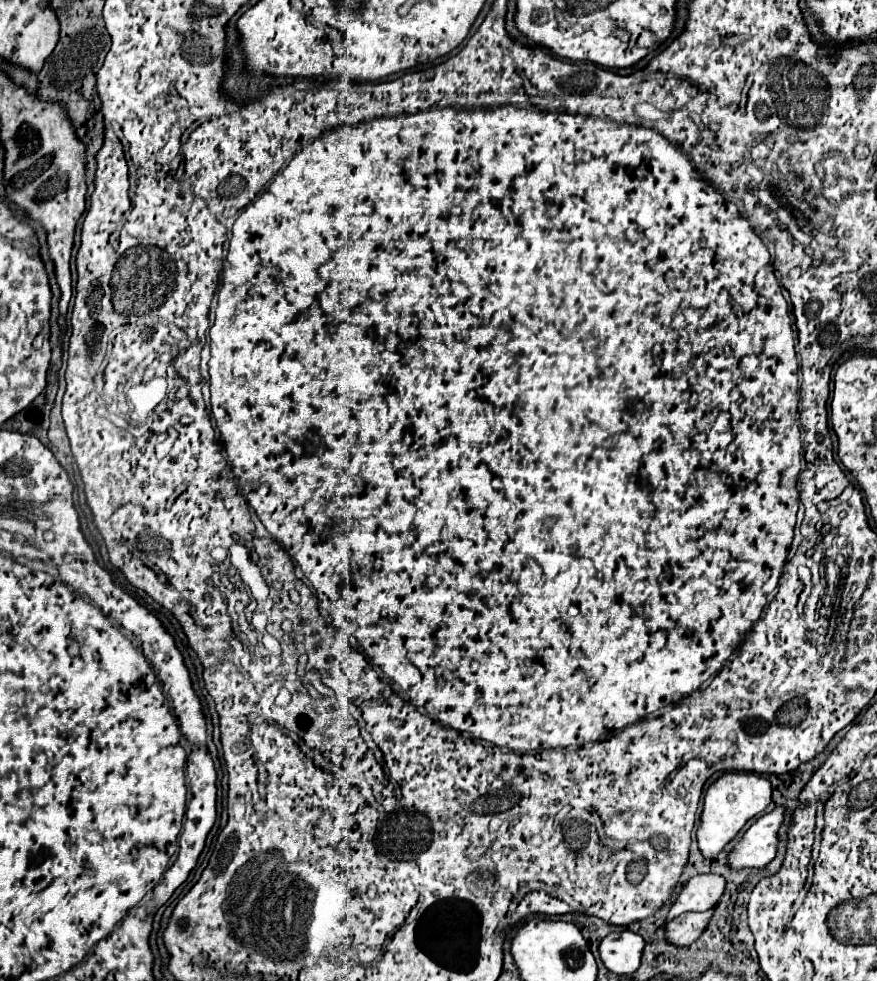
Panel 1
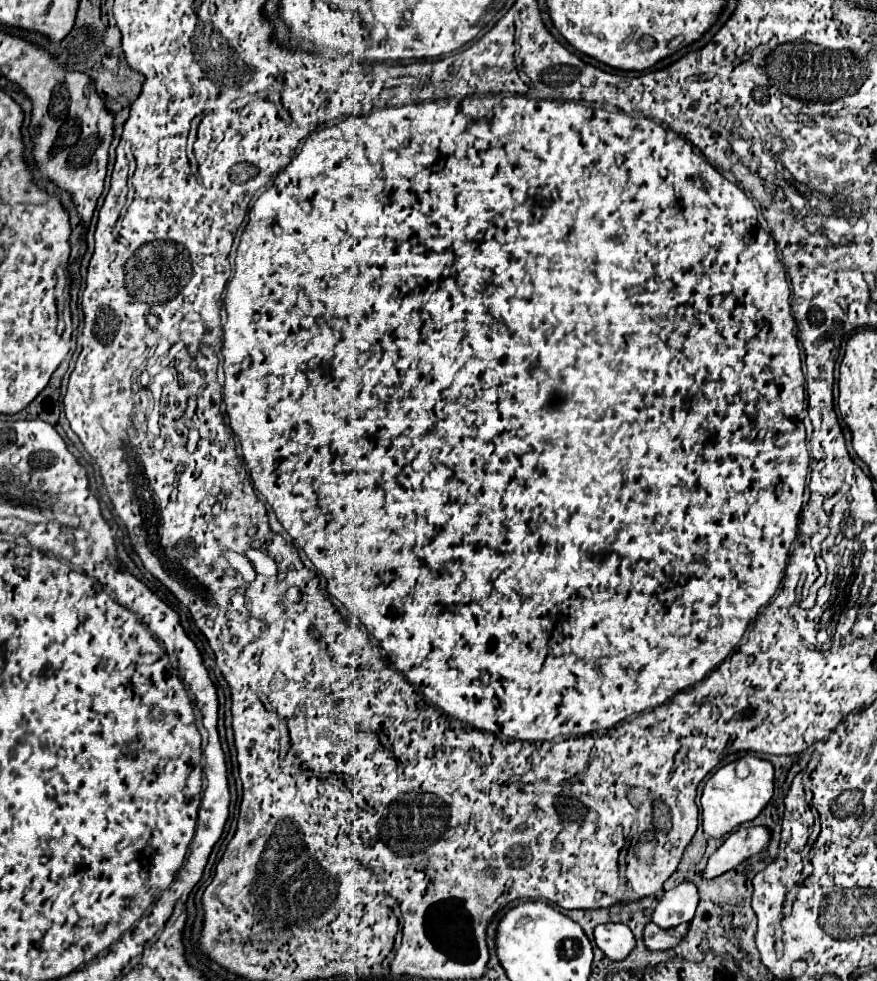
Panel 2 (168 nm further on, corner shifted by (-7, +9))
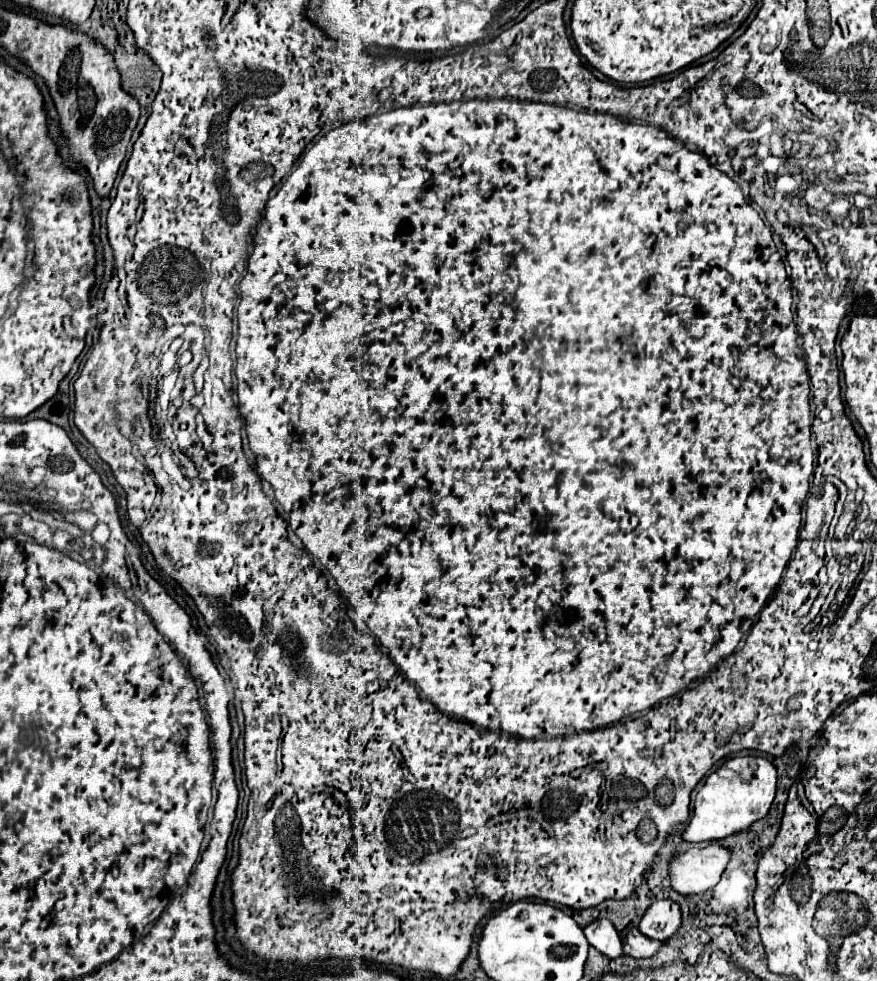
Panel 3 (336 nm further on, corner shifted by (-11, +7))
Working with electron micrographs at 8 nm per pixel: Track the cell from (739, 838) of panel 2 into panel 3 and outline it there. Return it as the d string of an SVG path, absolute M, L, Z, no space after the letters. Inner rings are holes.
M720 844L678 854L670 864L672 888L680 894L700 894L714 888L720 882L730 856L732 850Z

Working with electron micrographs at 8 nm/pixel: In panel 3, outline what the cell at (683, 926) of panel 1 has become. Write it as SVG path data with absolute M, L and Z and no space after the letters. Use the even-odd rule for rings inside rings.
M630 930L624 938L624 954L634 956L634 958L648 958L648 956L656 954L662 946L664 946L664 942L652 940L638 930Z

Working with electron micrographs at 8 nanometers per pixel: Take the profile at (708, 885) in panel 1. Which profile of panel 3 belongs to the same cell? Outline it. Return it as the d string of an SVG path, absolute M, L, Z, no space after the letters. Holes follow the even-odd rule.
M656 900L644 914L640 922L640 932L656 940L672 938L682 926L682 910L678 902Z

